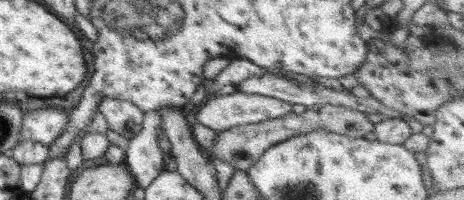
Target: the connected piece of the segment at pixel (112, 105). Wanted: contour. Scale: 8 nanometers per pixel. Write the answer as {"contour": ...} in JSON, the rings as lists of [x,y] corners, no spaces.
{"contour":[[[105,97],[99,101],[98,112],[106,118],[109,128],[128,140],[140,134],[144,112],[128,100]]]}

